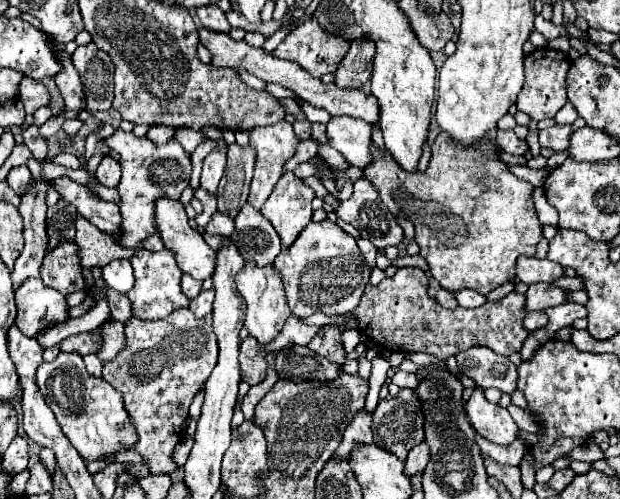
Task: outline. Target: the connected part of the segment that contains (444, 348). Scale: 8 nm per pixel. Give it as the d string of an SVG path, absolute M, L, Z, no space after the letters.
M398 268L392 278L384 278L378 286L366 286L358 310L354 310L354 320L340 326L328 326L322 330L322 334L318 334L318 338L312 338L308 348L330 358L332 362L344 364L346 352L340 344L340 332L346 328L358 328L382 348L400 352L428 352L438 360L448 360L450 356L456 356L470 346L488 346L502 356L510 356L522 348L522 342L528 336L528 330L522 324L526 316L524 294L510 292L502 300L486 302L478 308L458 306L454 310L446 310L428 296L426 288L428 274L424 270Z

